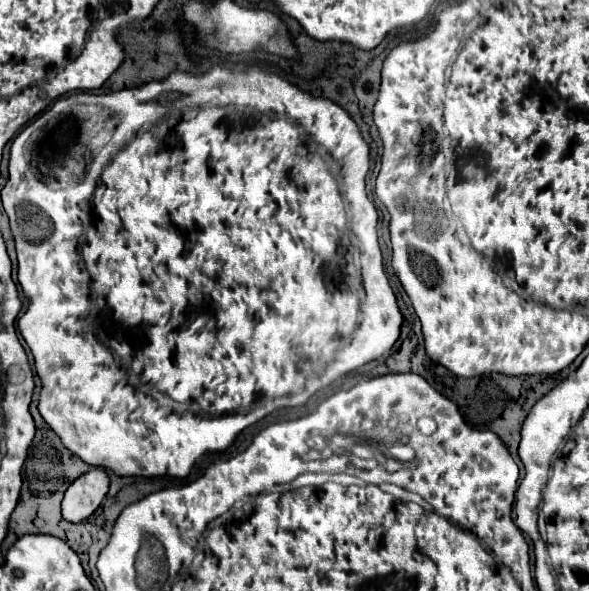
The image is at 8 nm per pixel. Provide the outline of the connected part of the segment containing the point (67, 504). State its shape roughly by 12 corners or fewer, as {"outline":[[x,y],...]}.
{"outline":[[99,467],[75,479],[61,503],[63,519],[85,521],[99,507],[109,477]]}

